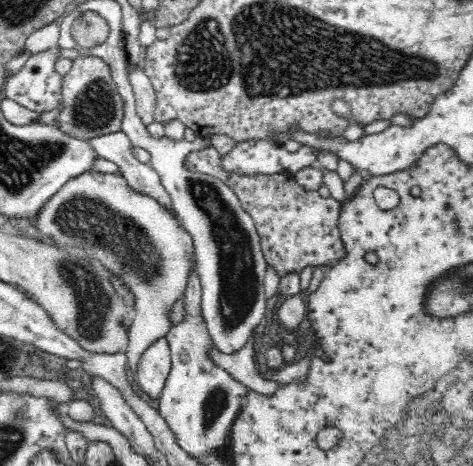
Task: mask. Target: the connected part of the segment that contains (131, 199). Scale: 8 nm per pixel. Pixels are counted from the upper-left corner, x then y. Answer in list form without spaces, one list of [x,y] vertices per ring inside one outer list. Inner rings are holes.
[[[88,170],[78,177],[71,178],[45,206],[36,219],[36,228],[46,235],[47,242],[56,243],[58,248],[77,252],[106,278],[120,279],[122,287],[133,297],[131,312],[133,322],[129,329],[129,344],[125,354],[132,372],[135,371],[140,356],[156,339],[164,337],[173,327],[170,313],[174,312],[176,303],[186,295],[186,287],[196,269],[196,251],[194,239],[175,211],[161,205],[161,202],[139,193],[129,185],[122,174],[100,173]]]

